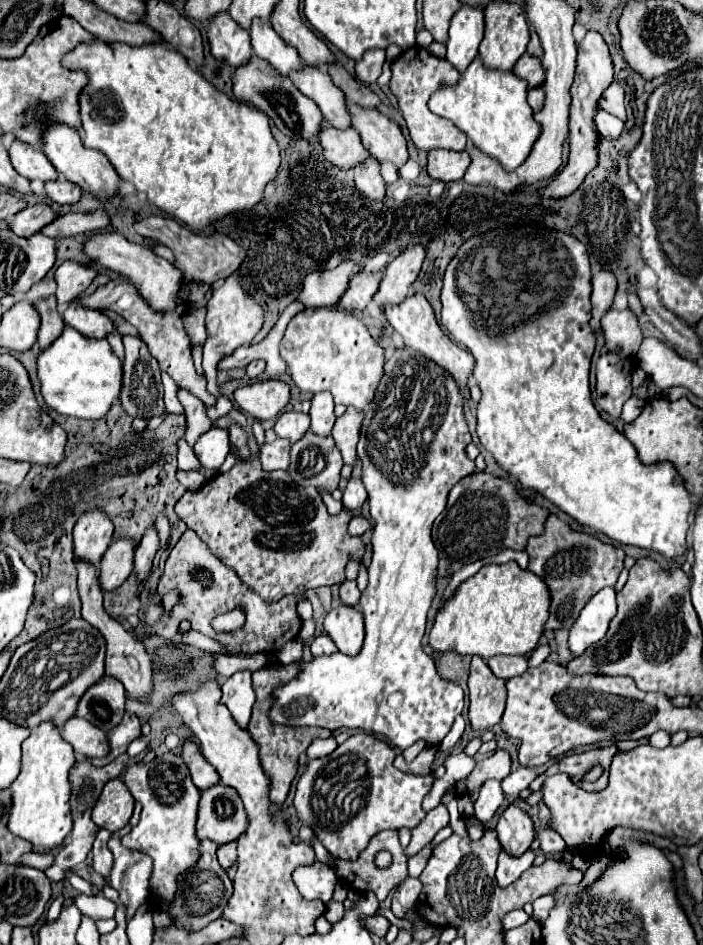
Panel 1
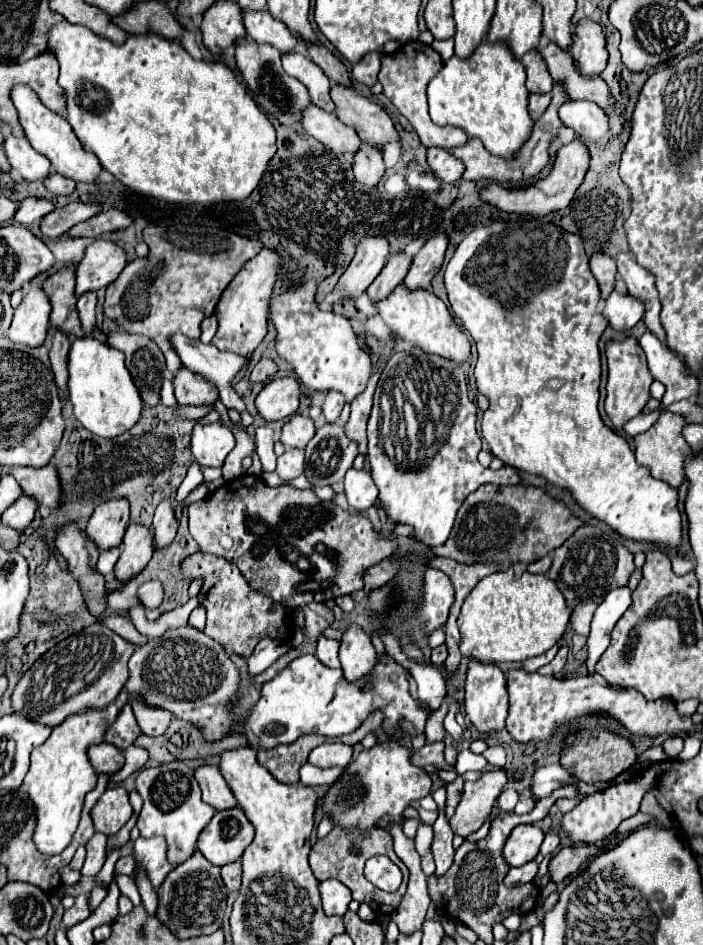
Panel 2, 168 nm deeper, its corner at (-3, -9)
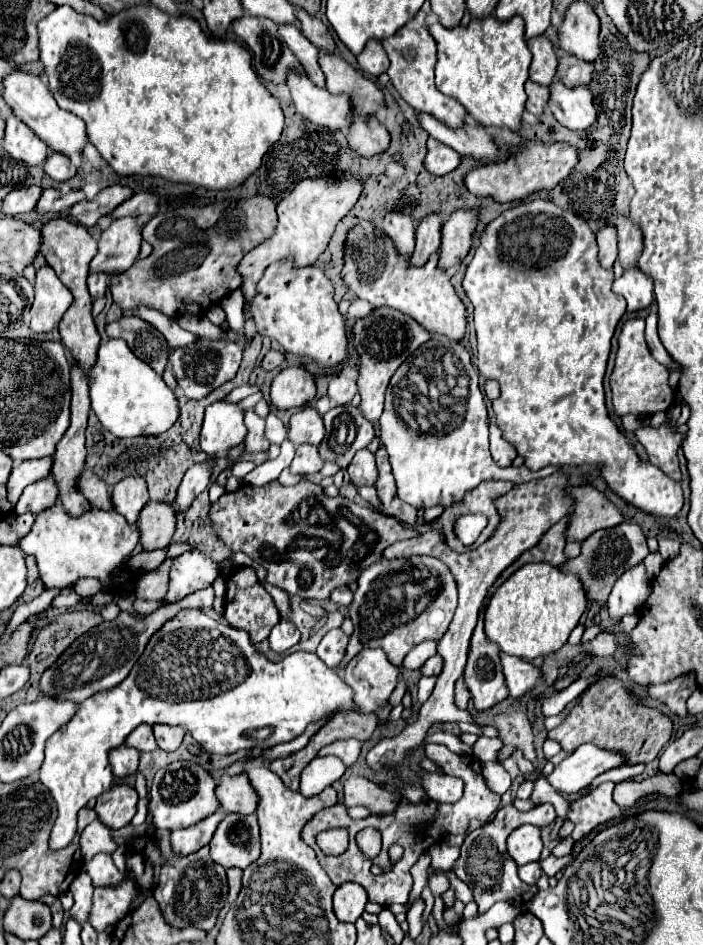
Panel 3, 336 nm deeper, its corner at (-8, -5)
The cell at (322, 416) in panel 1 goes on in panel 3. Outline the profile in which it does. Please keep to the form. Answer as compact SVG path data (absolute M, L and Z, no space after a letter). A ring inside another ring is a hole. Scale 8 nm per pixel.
M333 376L329 382L329 398L337 406L345 406L357 394L357 384L347 376Z

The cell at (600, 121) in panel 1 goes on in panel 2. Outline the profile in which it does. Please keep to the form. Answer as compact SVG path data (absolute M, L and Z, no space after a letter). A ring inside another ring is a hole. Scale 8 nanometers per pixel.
M568 100L558 110L564 126L572 128L582 140L596 140L608 132L608 118L596 102Z

